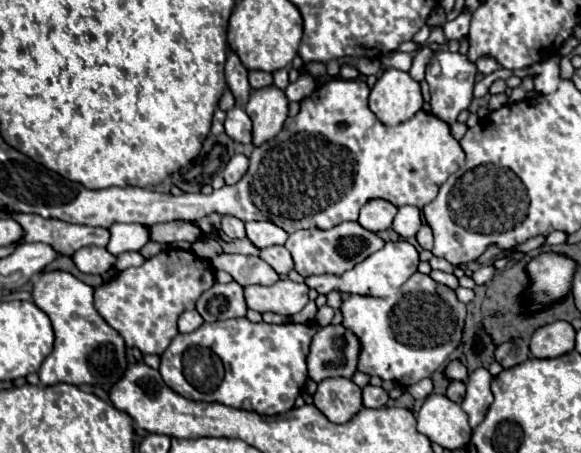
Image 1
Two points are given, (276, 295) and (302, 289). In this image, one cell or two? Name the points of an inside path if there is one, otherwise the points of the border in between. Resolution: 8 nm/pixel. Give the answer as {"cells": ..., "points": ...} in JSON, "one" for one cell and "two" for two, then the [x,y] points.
{"cells":"one","points":[[288,287]]}

